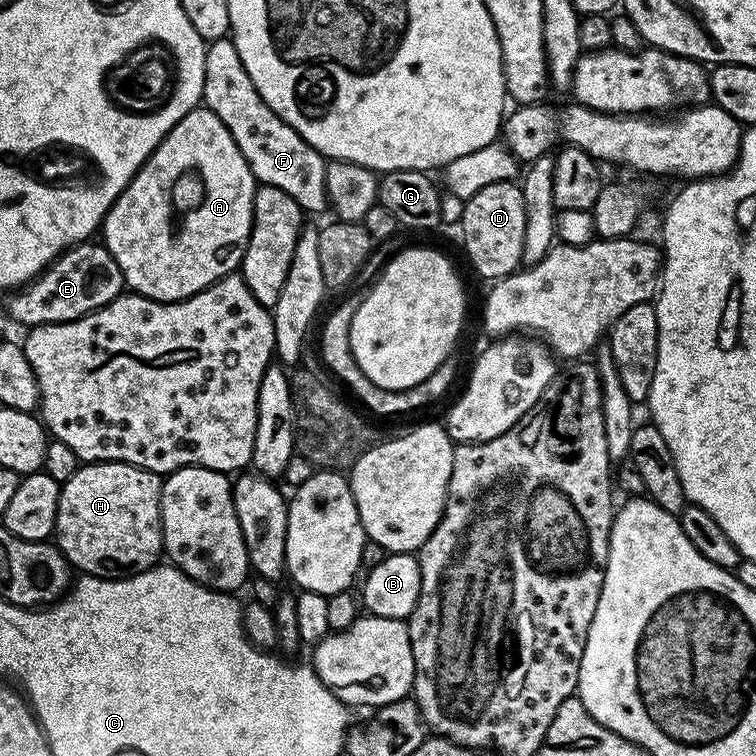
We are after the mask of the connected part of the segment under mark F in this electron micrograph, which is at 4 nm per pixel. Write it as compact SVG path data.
M231 39L213 40L205 47L202 100L211 112L224 123L226 130L230 130L230 138L234 138L238 150L242 150L250 170L260 184L278 186L278 190L286 190L286 194L290 194L290 198L294 198L294 202L298 202L298 206L304 209L305 213L320 212L323 208L329 207L324 185L325 157L321 156L318 150L314 150L314 146L307 144L282 117L274 114L274 110L270 110L270 106L266 106L266 102L258 94L254 82L250 82L250 74L246 74L246 66L242 66L242 58L238 58L238 50L232 45Z

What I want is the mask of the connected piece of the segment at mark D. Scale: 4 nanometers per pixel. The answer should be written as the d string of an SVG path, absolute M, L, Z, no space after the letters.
M507 180L494 182L494 186L486 186L478 190L474 198L464 201L464 213L458 223L459 230L464 231L464 248L468 251L468 260L472 268L488 282L503 280L512 275L522 264L522 242L526 238L526 206L524 205L524 189L519 183Z

